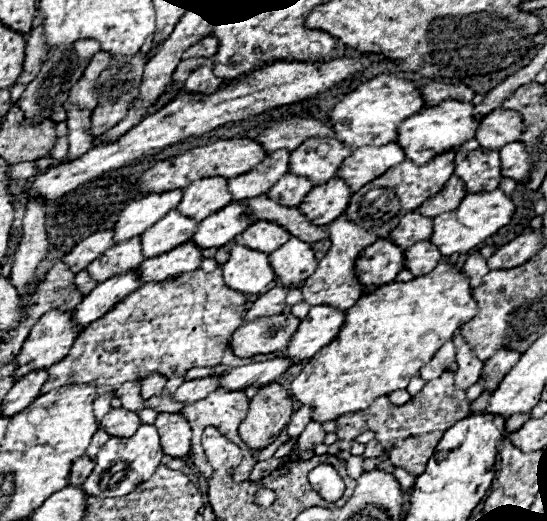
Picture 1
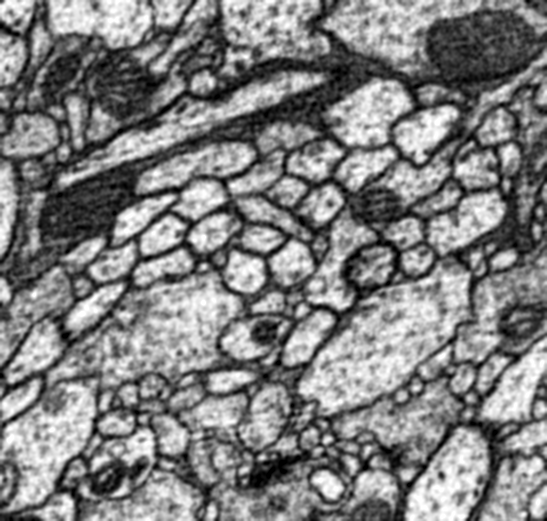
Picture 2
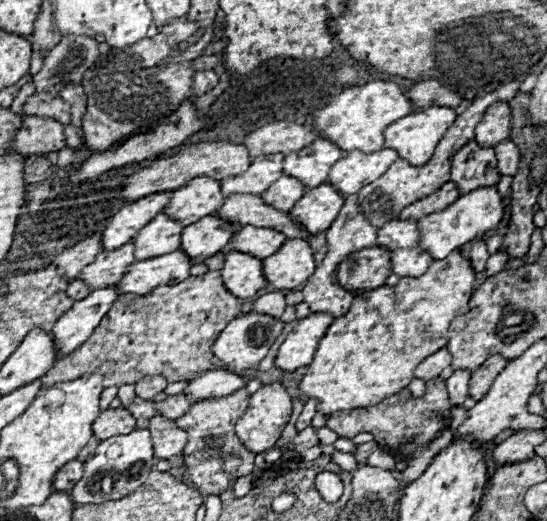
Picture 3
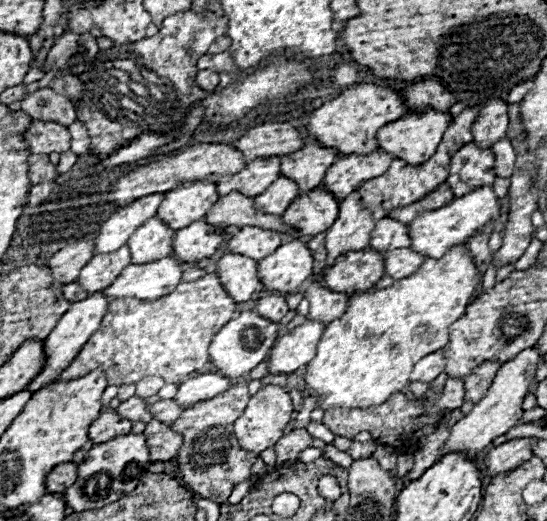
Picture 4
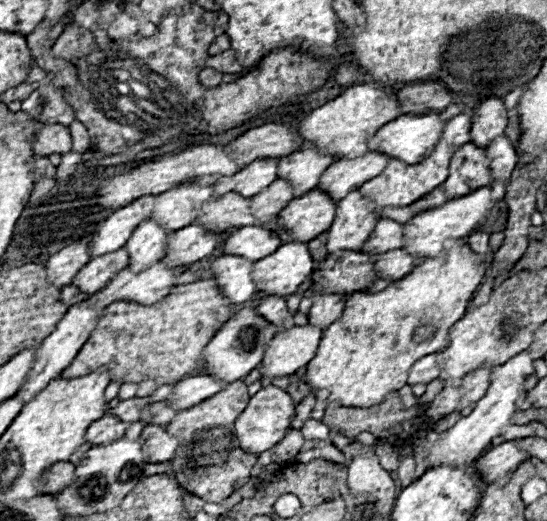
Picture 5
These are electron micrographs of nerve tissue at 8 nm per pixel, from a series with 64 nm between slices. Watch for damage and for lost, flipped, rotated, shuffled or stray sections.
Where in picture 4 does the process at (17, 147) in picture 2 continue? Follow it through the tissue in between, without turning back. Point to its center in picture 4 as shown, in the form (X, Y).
(41, 137)

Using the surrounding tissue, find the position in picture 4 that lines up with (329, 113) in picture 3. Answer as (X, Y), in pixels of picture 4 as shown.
(329, 113)

